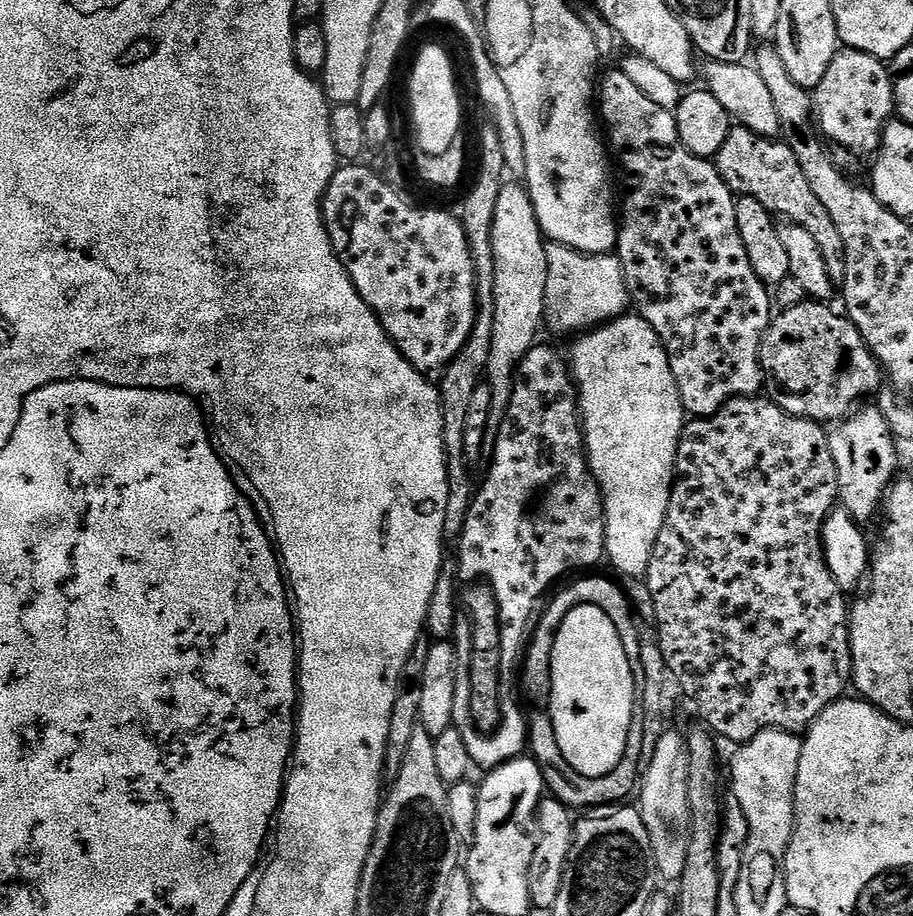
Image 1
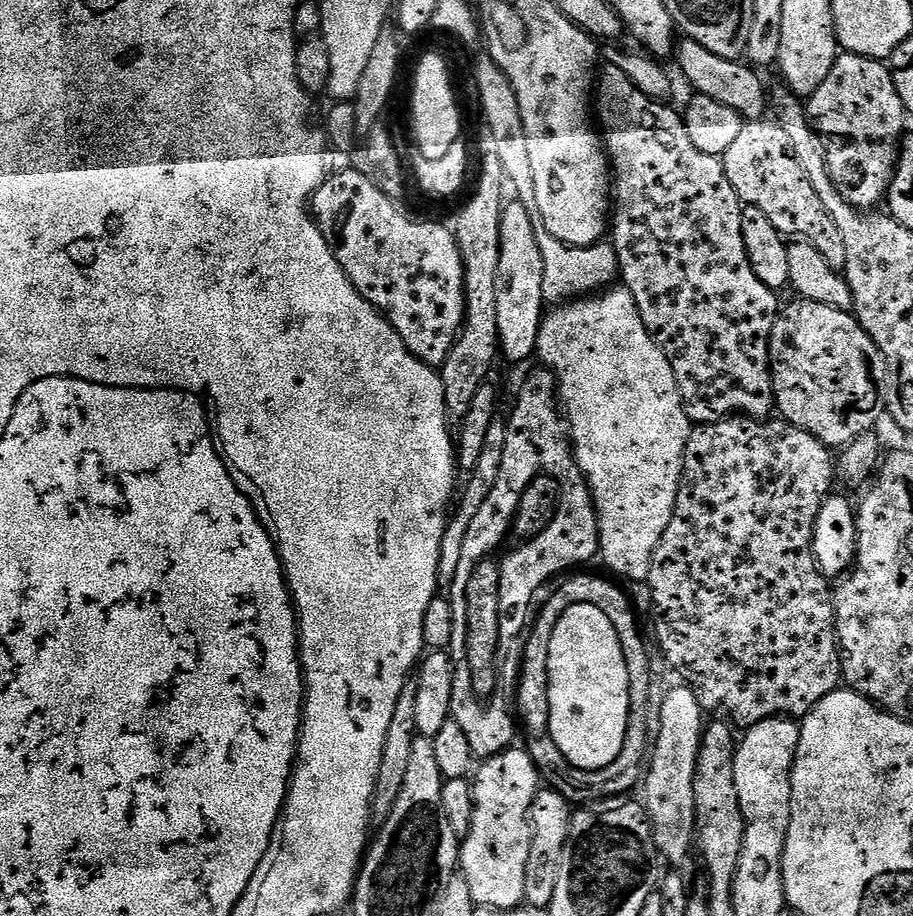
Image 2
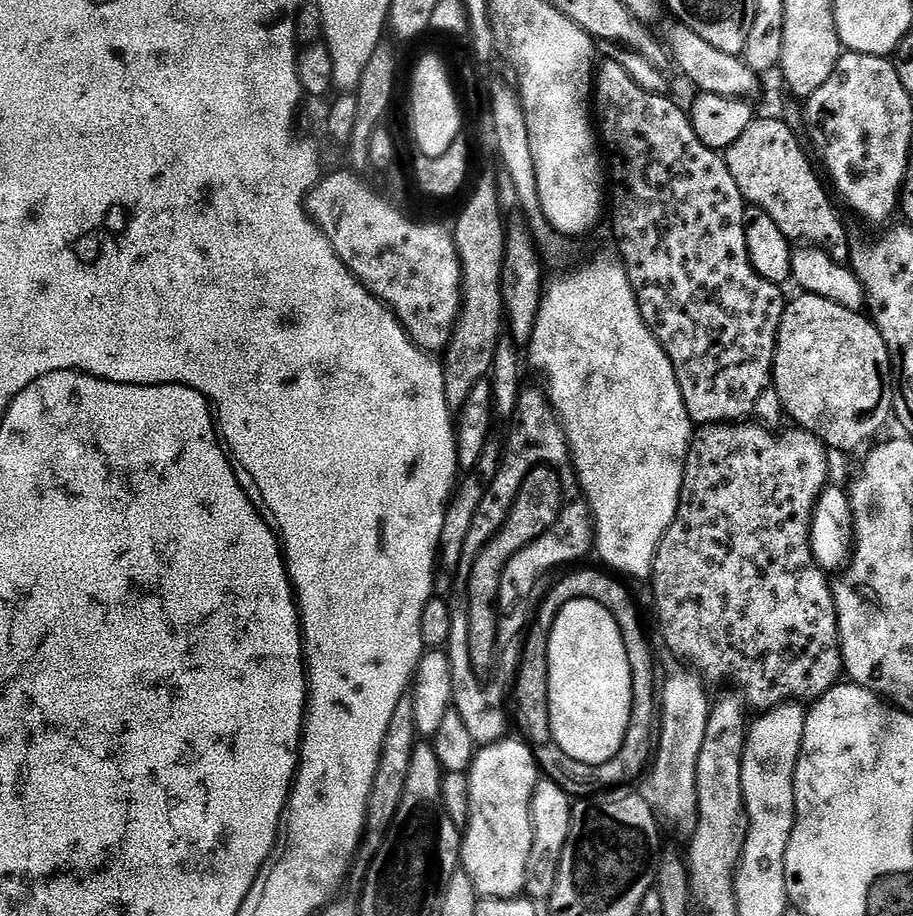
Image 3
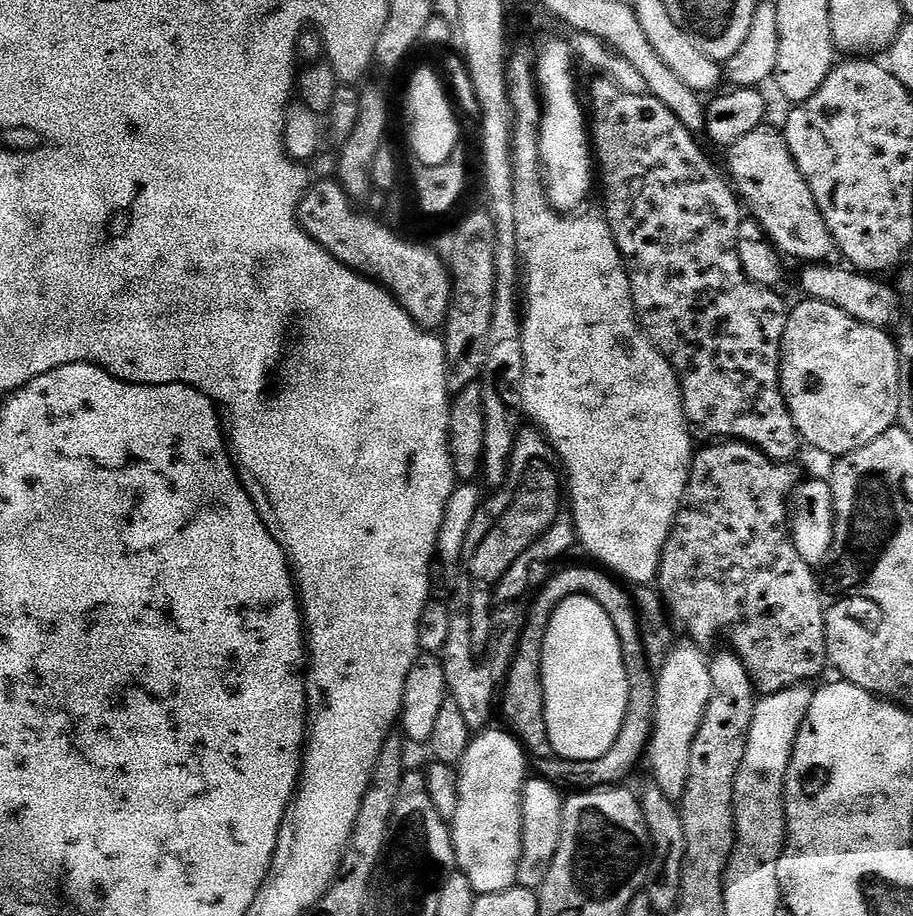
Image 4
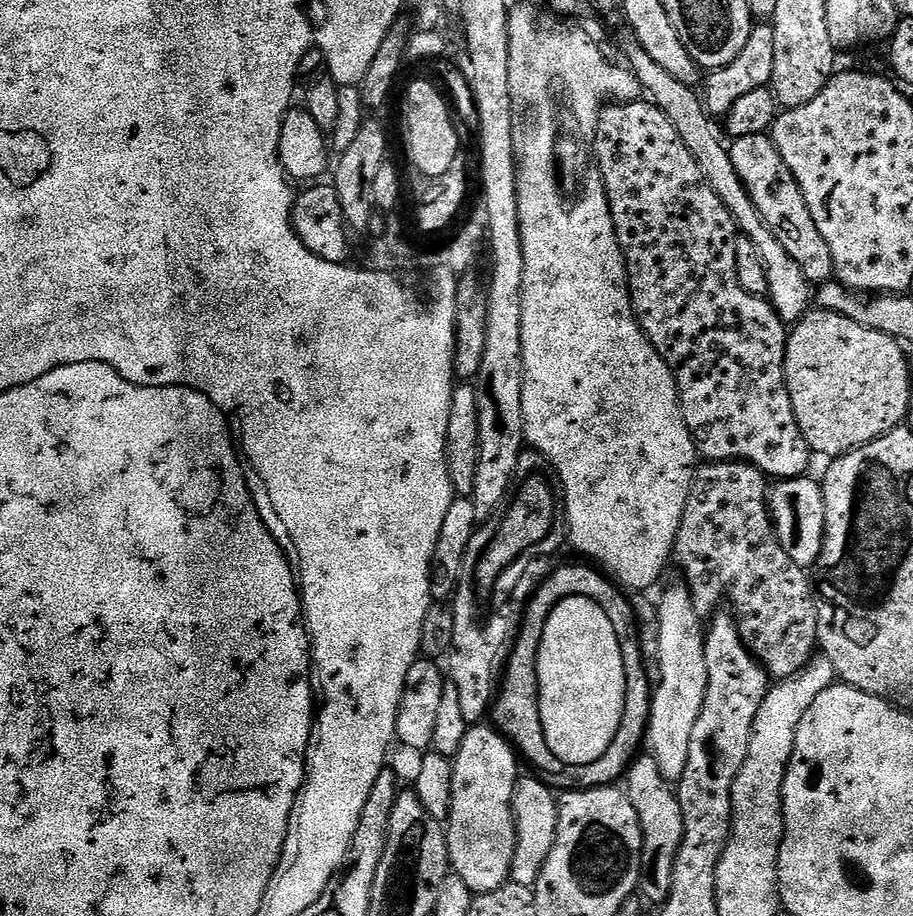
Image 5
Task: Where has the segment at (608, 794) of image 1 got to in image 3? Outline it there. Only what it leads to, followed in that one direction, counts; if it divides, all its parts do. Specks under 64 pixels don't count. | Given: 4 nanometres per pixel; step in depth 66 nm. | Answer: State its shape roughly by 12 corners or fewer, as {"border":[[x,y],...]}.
{"border":[[629,731],[606,770],[538,752],[543,775],[576,798],[620,790],[649,767],[649,731]]}

